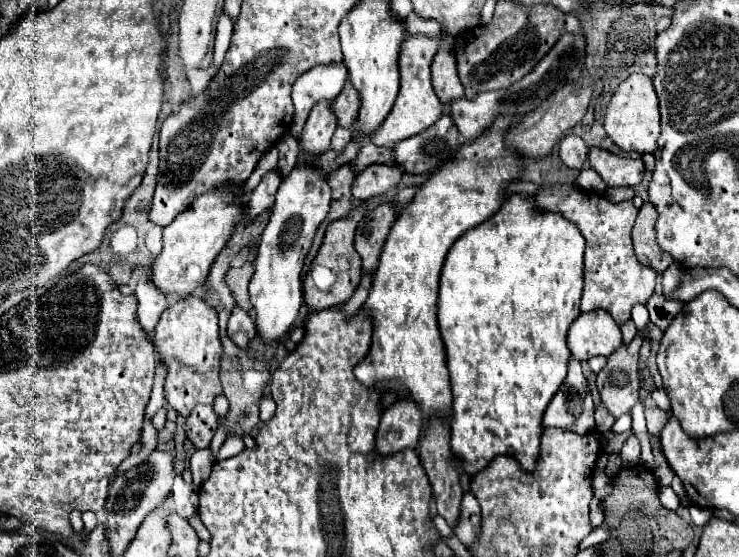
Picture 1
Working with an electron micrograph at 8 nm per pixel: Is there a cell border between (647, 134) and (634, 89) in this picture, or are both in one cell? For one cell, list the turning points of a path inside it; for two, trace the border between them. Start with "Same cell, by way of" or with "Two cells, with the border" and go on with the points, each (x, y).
Same cell, by way of (644, 112)

